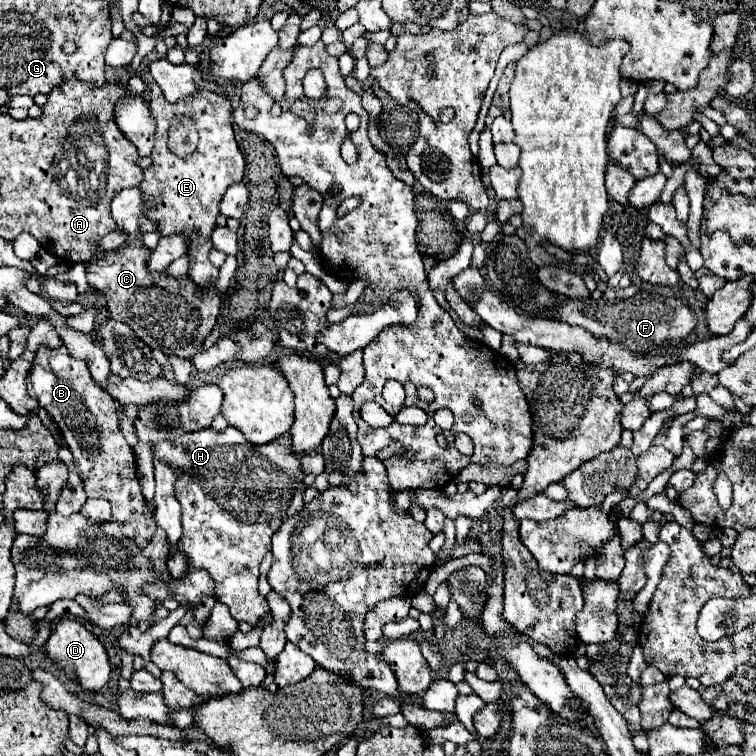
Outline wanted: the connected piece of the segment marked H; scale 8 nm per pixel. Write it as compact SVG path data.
M233 426L223 432L205 428L201 432L189 432L175 440L155 444L153 456L179 474L175 480L175 496L183 506L183 536L179 540L179 552L187 556L189 566L211 574L215 582L215 598L229 608L231 616L237 622L249 622L253 626L269 610L265 596L257 590L259 564L271 550L271 536L277 532L279 524L303 508L305 474L299 458L291 450L291 436L283 434L269 446L253 446Z

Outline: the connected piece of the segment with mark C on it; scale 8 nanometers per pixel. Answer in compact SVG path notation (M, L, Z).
M139 240L117 250L109 250L101 258L93 258L87 264L87 280L95 288L103 288L109 316L129 324L137 338L141 338L149 348L159 348L167 356L183 356L187 338L187 352L191 358L203 350L203 342L217 322L221 294L213 286L209 292L205 292L205 296L201 296L201 288L195 288L193 280L187 276L181 280L169 280L165 272L149 272L145 268L145 258L149 252L151 250L147 250Z

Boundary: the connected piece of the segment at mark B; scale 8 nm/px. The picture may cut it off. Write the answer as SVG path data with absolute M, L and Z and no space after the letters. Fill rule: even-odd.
M65 346L57 350L39 348L27 376L27 392L39 400L39 404L59 426L59 432L73 454L87 496L107 498L113 506L113 520L121 524L123 534L135 540L139 548L145 548L157 526L153 518L147 516L145 498L135 474L133 450L119 430L115 400L105 390L95 386L87 362L71 358Z

